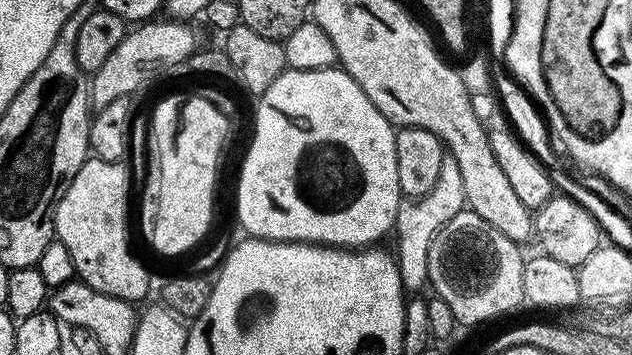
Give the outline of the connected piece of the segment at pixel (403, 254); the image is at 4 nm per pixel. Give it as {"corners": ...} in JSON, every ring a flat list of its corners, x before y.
{"corners":[[447,153,443,157,441,174,438,175,432,191,417,199,401,198,394,226,394,235,398,237,394,256,405,290,412,291,427,286,429,249,433,235,465,208,464,201,465,192,462,188,462,175,459,174,458,163]]}

